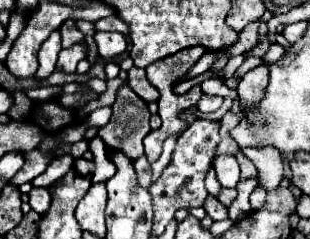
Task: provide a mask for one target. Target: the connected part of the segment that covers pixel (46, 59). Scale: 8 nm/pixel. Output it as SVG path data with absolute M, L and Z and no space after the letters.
M55 29L55 31L49 35L49 39L41 45L41 51L39 51L39 71L37 71L37 79L49 77L49 75L53 73L59 51L61 51L61 37L57 35L57 29Z

